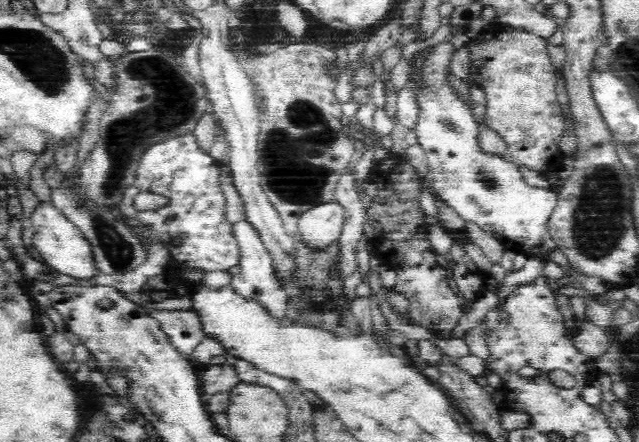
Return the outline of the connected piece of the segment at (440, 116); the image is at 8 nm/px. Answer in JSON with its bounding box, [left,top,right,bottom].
[409,40,558,258]

